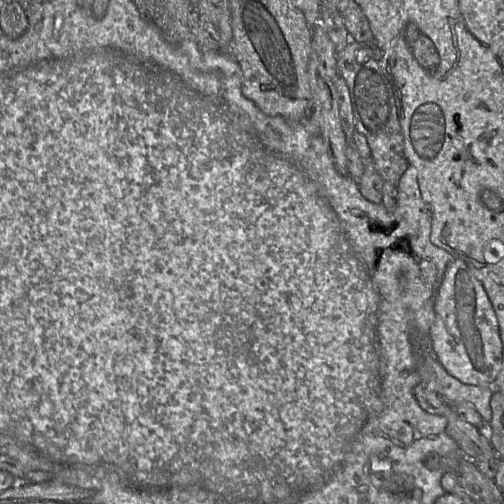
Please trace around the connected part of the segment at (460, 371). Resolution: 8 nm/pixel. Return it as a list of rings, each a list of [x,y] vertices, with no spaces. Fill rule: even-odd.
[[[455,258],[437,291],[430,339],[436,358],[453,377],[470,385],[493,385],[503,367],[503,343],[498,320],[481,281],[467,263]]]

